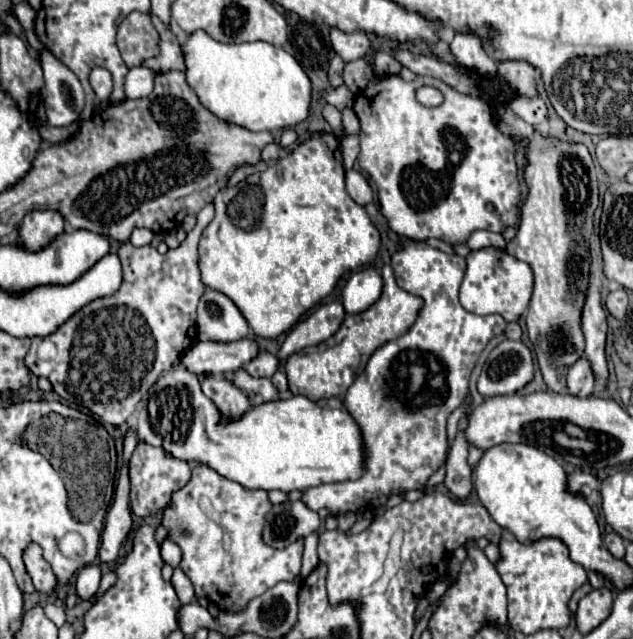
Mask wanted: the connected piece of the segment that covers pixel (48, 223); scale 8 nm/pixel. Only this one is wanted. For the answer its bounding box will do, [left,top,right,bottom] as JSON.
[18,209,64,251]

